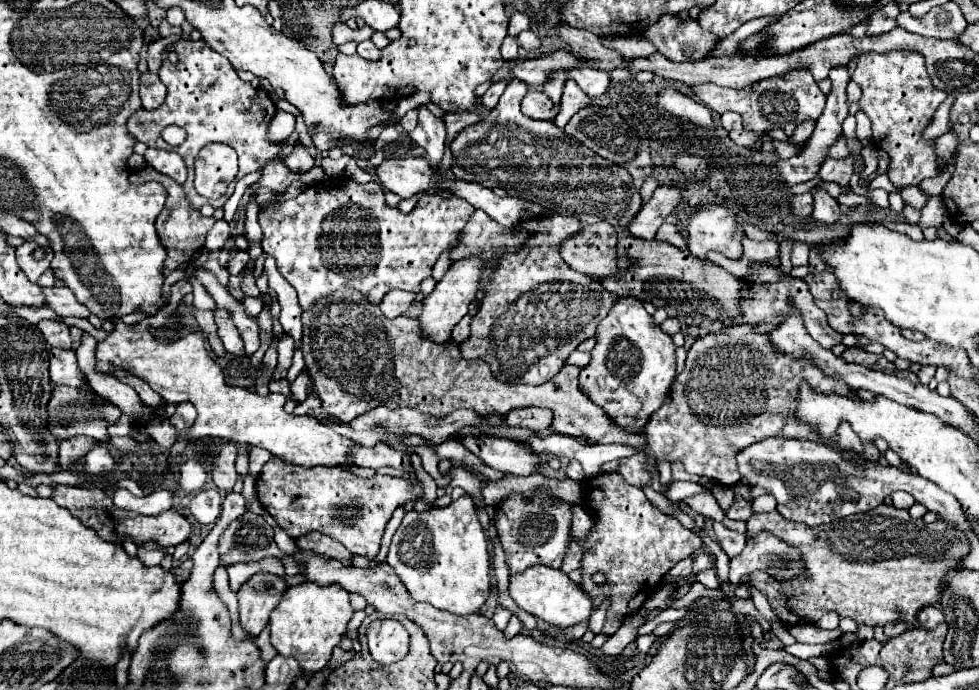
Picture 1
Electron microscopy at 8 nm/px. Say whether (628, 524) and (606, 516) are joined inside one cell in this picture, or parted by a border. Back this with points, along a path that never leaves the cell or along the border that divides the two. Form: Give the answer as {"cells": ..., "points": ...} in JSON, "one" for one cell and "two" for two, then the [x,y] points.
{"cells":"one","points":[[617,518]]}

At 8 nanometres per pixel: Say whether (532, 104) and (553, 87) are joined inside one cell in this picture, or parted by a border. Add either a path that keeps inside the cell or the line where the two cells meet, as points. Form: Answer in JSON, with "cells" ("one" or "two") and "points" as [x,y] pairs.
{"cells":"two","points":[[541,88],[542,91],[545,92],[545,94],[547,94],[547,96],[555,104],[559,104]]}

